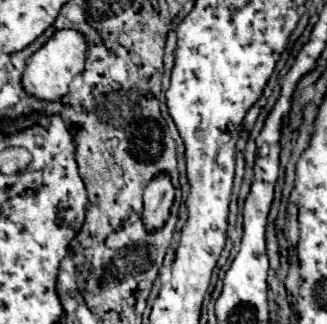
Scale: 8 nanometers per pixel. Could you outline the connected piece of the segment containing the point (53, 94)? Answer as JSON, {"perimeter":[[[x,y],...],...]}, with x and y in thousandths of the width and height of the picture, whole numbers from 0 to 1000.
{"perimeter":[[[223,90],[174,96],[113,164],[101,164],[89,176],[70,238],[64,238],[70,275],[107,306],[180,312],[193,293],[205,293],[217,250],[254,219],[260,164],[266,164],[266,127],[248,102],[235,102]]]}

